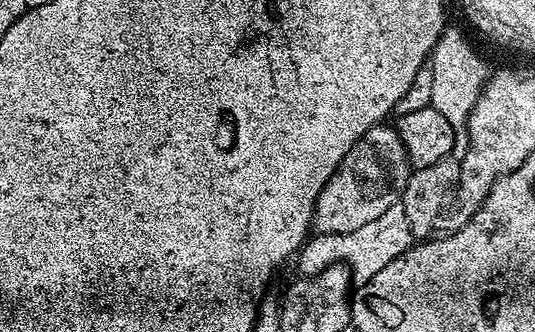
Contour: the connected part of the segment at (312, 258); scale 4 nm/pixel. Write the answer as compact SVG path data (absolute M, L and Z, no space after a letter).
M398 202L388 207L373 222L368 222L351 233L310 235L296 253L295 261L297 260L298 273L301 276L314 276L327 266L343 264L349 269L354 281L364 282L375 278L375 274L379 274L379 270L383 270L387 262L395 262L395 258L399 258L407 249L412 248L414 243L411 226L407 226L407 214Z

